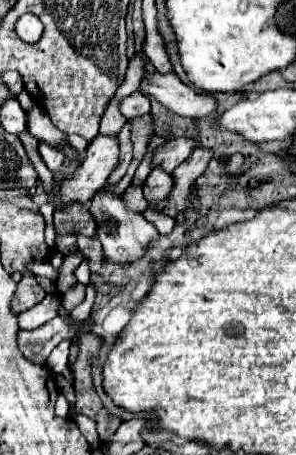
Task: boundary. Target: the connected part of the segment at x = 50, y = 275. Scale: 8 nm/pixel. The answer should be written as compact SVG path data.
M30 263L27 266L29 271L32 271L35 275L46 277L51 281L55 281L59 275L59 270L53 268L50 263Z

